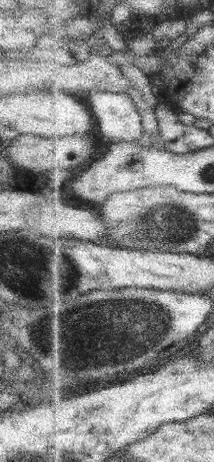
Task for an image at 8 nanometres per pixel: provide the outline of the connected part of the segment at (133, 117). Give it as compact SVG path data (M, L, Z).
M91 90L84 96L91 104L100 140L136 143L144 135L142 112L135 108L127 93Z

